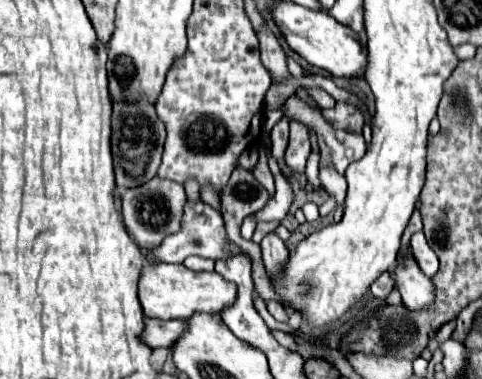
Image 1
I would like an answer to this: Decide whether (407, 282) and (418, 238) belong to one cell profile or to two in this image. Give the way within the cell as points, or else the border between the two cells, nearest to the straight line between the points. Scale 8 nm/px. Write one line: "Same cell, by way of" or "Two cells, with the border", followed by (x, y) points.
Two cells, with the border (410, 253), (416, 260), (418, 267), (422, 270), (422, 273), (426, 275), (426, 277), (431, 278)

